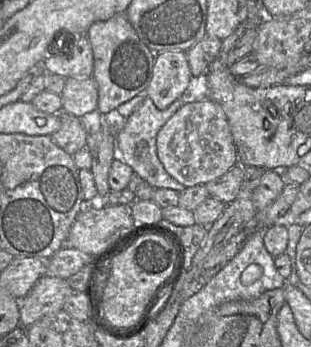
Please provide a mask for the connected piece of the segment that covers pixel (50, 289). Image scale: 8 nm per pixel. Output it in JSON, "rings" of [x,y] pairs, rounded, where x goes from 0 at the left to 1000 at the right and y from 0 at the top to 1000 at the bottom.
{"rings":[[[135,795],[80,856],[58,862],[68,942],[90,945],[135,914],[203,893],[232,836],[212,804]]]}

